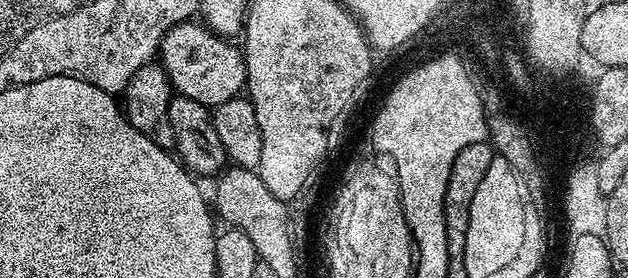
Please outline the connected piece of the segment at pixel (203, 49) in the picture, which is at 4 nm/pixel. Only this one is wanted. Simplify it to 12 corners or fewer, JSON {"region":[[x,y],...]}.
{"region":[[174,26],[158,57],[174,93],[214,108],[244,93],[234,41]]}

